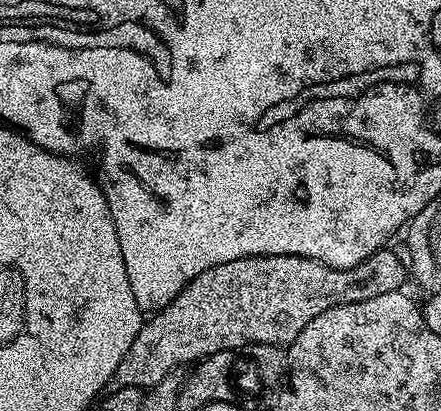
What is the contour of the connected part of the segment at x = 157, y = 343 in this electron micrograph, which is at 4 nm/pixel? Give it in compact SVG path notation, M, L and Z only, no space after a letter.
M391 247L379 249L369 259L357 263L357 267L338 269L329 267L320 261L305 259L297 255L265 255L264 257L246 257L233 259L233 263L221 263L217 267L209 267L209 271L201 271L197 279L193 279L161 310L152 312L144 320L137 331L137 339L133 339L133 347L125 351L125 359L117 367L113 381L116 386L137 387L144 391L153 388L165 375L176 372L178 365L190 366L217 351L246 350L253 345L290 346L292 341L321 315L321 311L329 311L329 307L337 307L345 303L361 303L365 299L374 299L377 295L389 295L400 292L403 284L409 281L409 269L404 258L391 250Z

